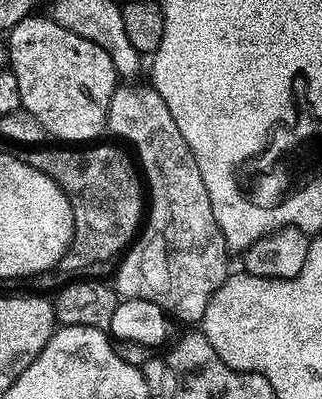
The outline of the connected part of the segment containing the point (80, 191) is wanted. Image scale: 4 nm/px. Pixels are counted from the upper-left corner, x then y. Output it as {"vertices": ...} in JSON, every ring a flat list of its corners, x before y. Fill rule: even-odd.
{"vertices":[[102,142,50,145,54,147,22,145,16,151,20,161,52,177,70,200,74,236,60,264,61,270,66,273,82,273,97,262,111,262,113,255,121,256,134,242,144,223,144,179,139,164,125,146,113,147]]}

